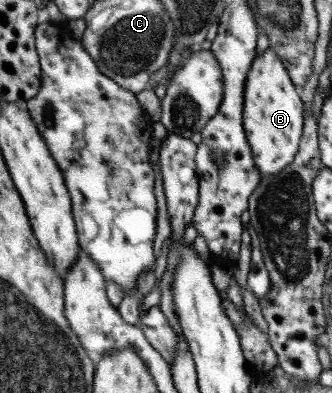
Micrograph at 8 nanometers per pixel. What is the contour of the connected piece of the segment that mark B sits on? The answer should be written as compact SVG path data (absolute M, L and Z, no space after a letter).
M267 48L253 58L243 87L242 126L254 166L260 177L285 169L298 152L304 115L298 90L273 51Z

